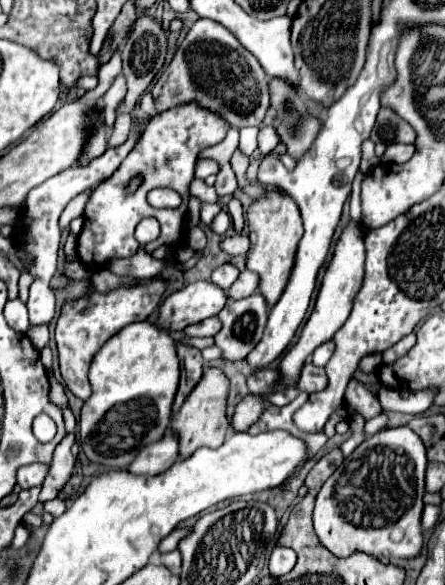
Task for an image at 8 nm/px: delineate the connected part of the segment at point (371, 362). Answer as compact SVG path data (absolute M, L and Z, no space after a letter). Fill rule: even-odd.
M375 353L368 355L366 359L362 359L362 363L360 363L360 371L364 373L364 375L372 375L372 373L376 372L377 368L382 363L382 354L381 353Z

